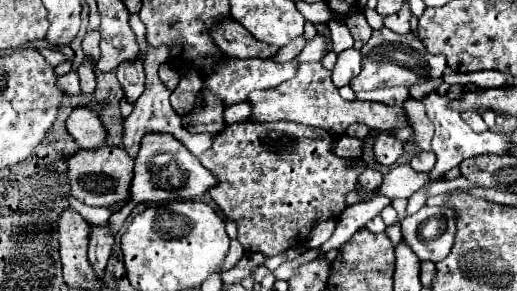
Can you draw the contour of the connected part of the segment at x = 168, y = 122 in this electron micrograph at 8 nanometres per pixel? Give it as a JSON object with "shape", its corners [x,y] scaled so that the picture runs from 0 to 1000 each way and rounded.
{"shape":[[[321,151],[313,158],[290,158],[282,165],[282,186],[275,199],[279,213],[279,247],[282,247],[282,309],[275,316],[275,330],[263,344],[259,357],[259,378],[255,392],[240,412],[240,467],[236,467],[236,502],[240,515],[263,543],[267,515],[271,515],[271,481],[279,460],[290,460],[290,454],[321,454],[321,460],[333,460],[337,474],[344,474],[375,536],[387,536],[406,495],[410,495],[410,460],[371,460],[364,454],[352,426],[348,426],[348,399],[337,385],[337,371],[329,364],[329,309],[309,282],[306,268],[306,234],[309,220],[325,213],[329,199],[329,165]]]}

